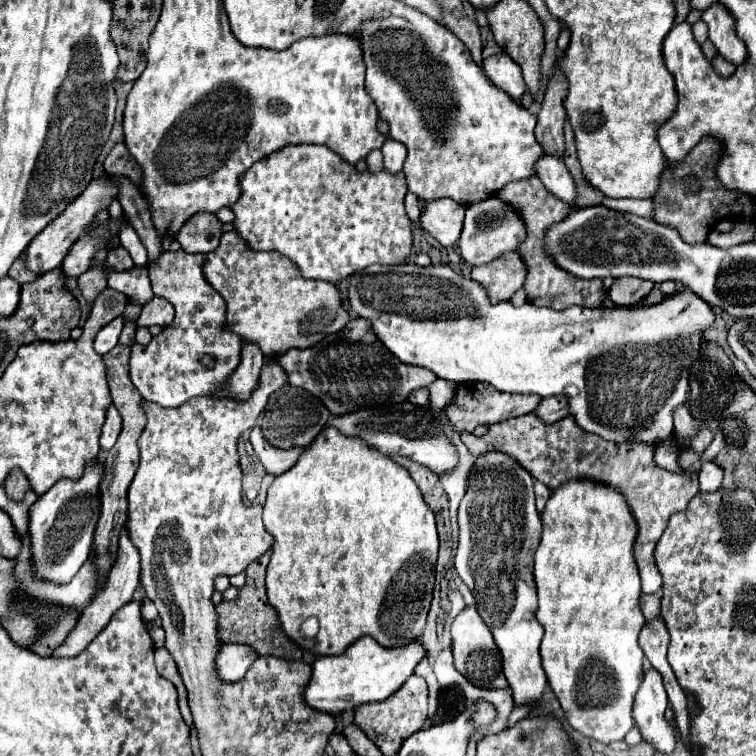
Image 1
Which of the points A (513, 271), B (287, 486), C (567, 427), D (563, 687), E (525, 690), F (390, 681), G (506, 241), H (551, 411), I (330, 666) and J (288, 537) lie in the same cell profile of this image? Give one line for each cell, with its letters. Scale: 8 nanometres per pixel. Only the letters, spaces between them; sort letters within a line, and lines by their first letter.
A
B J
C
D
E
F I
G
H

